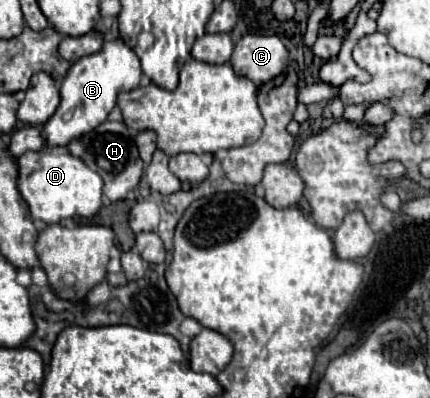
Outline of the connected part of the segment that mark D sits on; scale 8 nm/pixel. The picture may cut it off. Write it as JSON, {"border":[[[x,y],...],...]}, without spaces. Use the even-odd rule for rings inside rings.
{"border":[[[47,149],[47,151],[29,151],[17,159],[19,163],[19,191],[29,205],[31,219],[41,219],[43,223],[59,223],[59,219],[81,215],[93,217],[101,209],[101,187],[103,179],[91,171],[79,157],[73,157],[67,149]]]}

